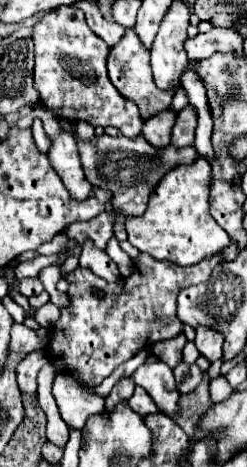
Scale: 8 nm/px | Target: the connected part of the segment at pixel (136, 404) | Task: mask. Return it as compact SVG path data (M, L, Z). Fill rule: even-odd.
M135 387L135 393L133 393L133 397L129 399L129 407L135 411L135 413L139 413L141 417L147 417L149 413L159 413L159 409L157 409L157 405L153 405L153 399L145 393L145 389L141 389L141 387Z

